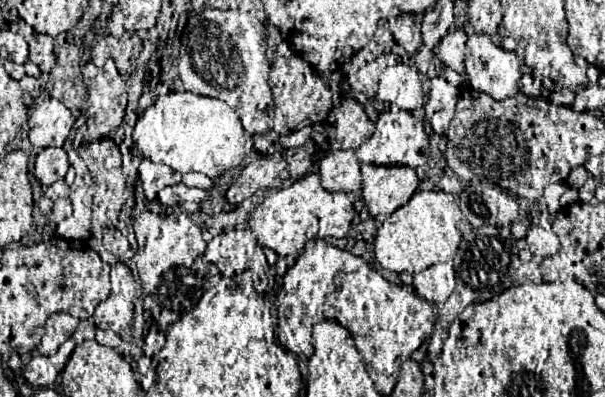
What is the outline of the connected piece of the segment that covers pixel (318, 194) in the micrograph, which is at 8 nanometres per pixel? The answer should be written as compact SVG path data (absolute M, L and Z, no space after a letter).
M306 174L298 178L292 186L280 188L266 196L262 204L258 204L252 212L250 218L250 230L254 232L256 240L260 246L272 250L278 256L288 256L288 254L300 254L304 248L304 242L310 238L346 238L350 230L350 220L352 220L352 200L344 192L324 192L318 182L318 174Z

